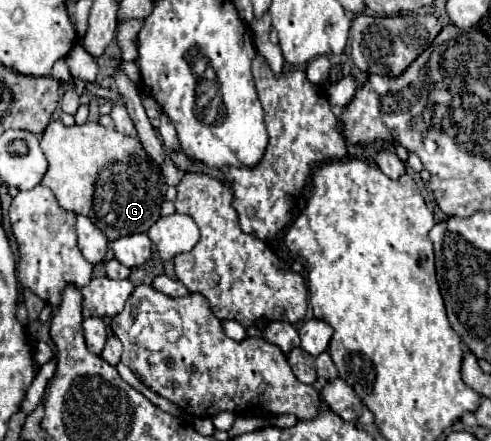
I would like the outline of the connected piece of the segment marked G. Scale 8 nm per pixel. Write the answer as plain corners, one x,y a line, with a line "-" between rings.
52,120
40,140
40,146
48,160
48,172
42,178
42,184
48,186
58,204
74,214
88,216
108,240
116,240
118,236
130,236
138,232
148,232
148,228
160,218
160,206
166,194
166,182
158,164
146,154
138,138
124,136
116,132
112,126
104,128
98,122
86,122
82,126
64,126
60,120

